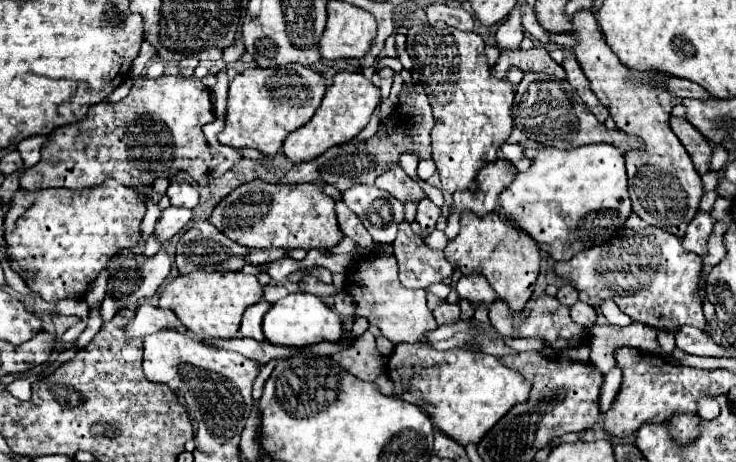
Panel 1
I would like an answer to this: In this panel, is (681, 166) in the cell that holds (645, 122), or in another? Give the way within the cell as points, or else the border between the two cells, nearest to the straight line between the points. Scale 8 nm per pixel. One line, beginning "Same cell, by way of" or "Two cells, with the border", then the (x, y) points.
Same cell, by way of (671, 152)

